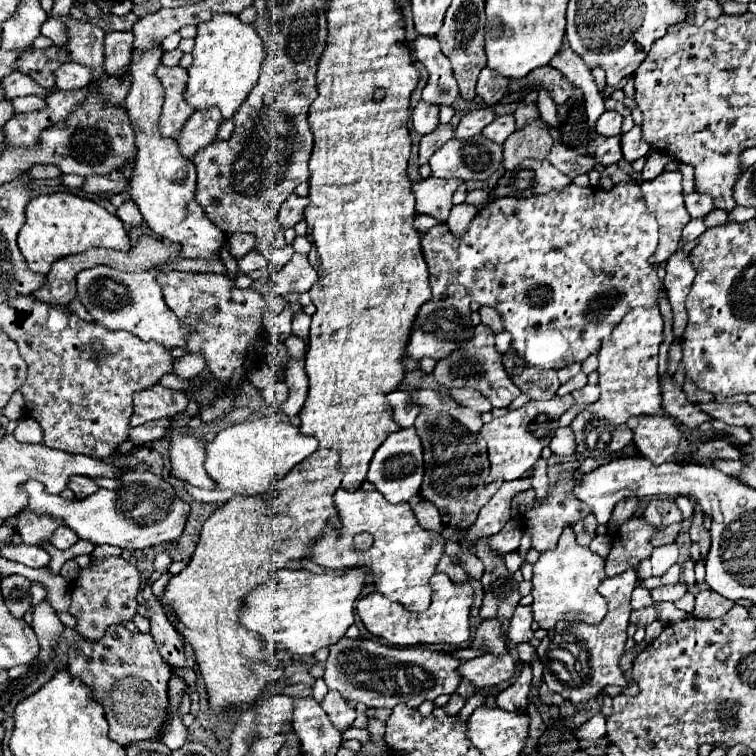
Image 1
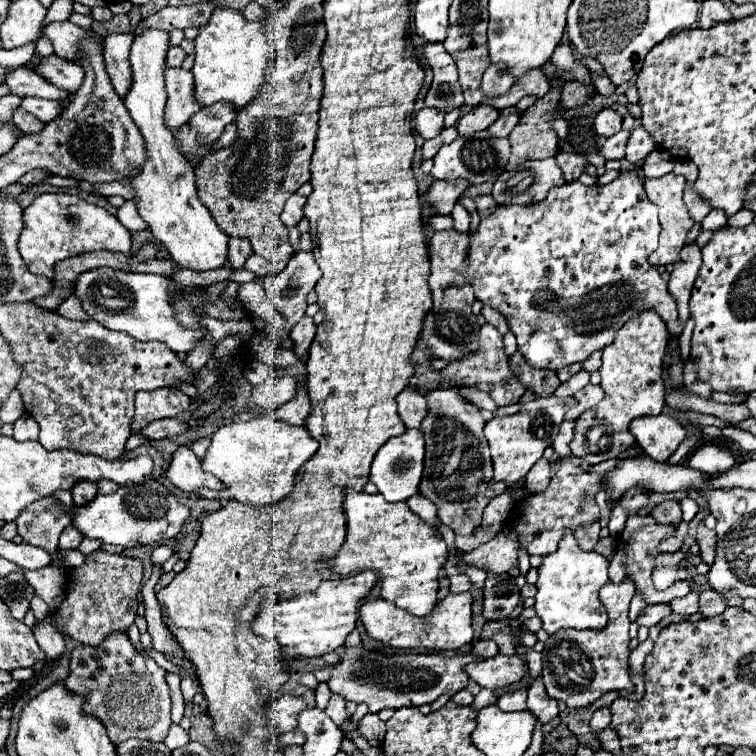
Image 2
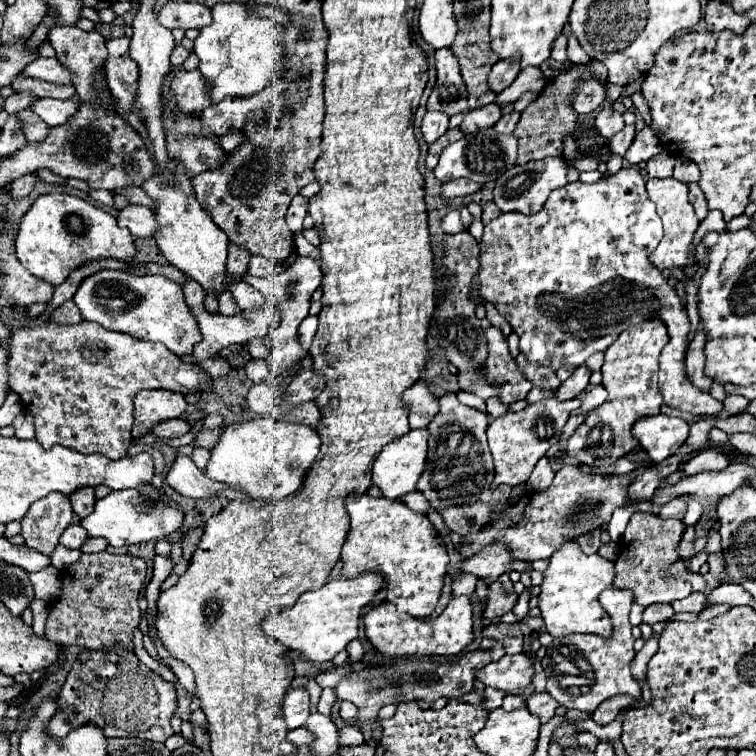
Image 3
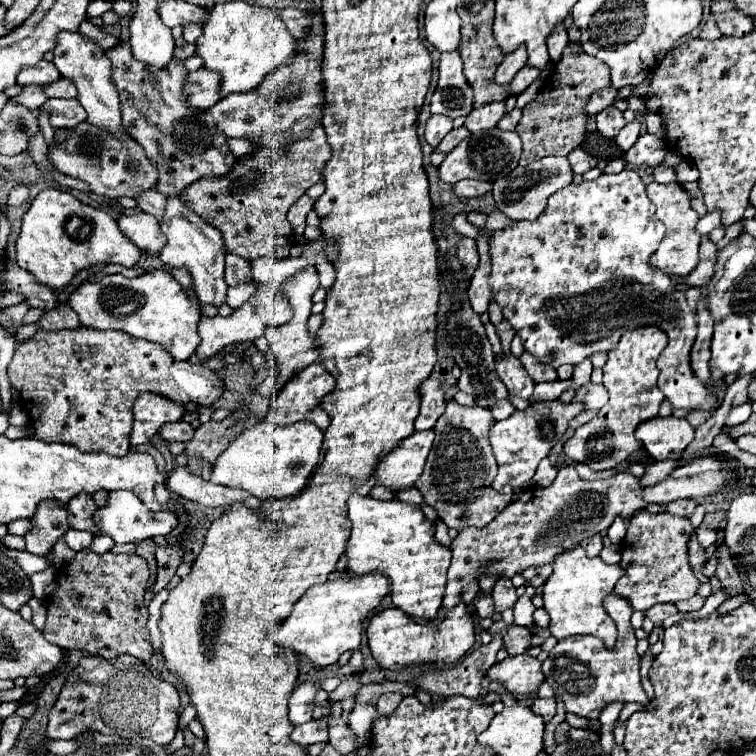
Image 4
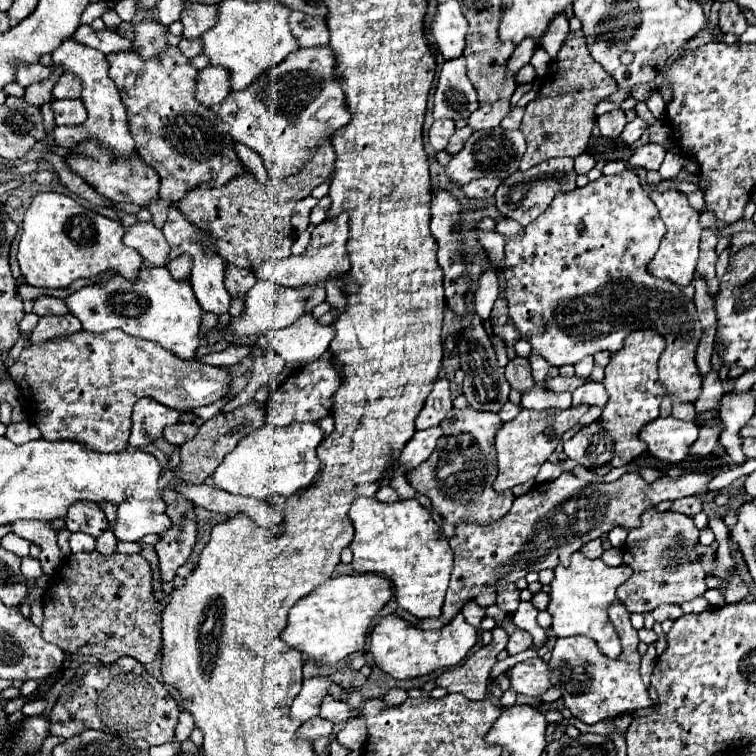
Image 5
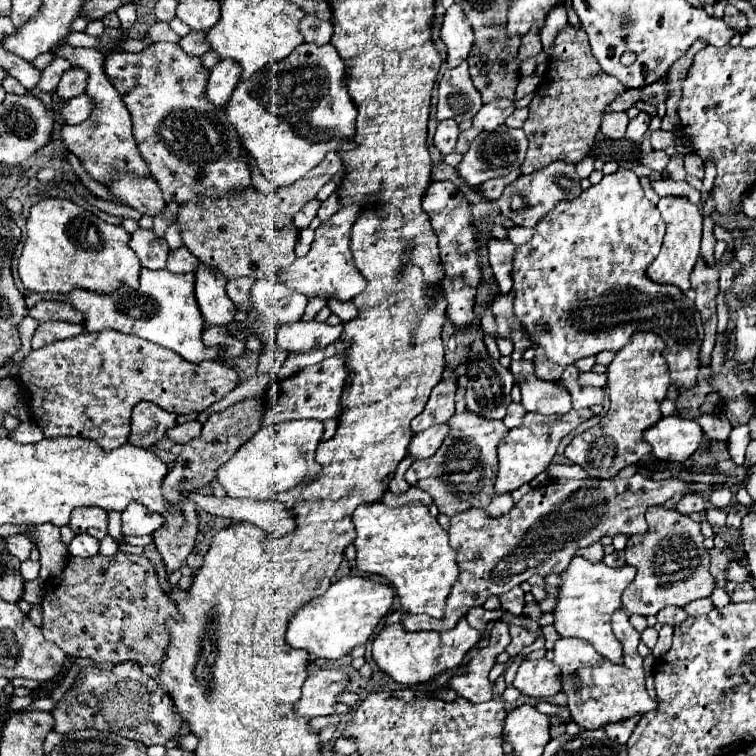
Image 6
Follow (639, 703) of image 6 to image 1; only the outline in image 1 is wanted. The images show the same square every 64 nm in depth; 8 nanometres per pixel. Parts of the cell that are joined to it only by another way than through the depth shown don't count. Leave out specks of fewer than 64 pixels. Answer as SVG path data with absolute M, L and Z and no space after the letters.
M626 570L620 576L606 578L598 592L604 594L608 602L608 614L606 618L596 624L576 624L576 622L558 622L554 630L548 632L548 636L538 646L538 658L544 664L544 682L550 688L550 692L560 694L564 700L572 704L586 702L602 692L606 686L628 686L626 676L620 670L620 658L624 656L626 648L626 628L630 624L630 594L636 588L636 572Z

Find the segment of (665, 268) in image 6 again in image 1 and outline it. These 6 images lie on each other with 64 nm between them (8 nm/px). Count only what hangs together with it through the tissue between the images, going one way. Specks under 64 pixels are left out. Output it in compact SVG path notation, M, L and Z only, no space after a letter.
M662 172L658 178L640 184L646 206L656 214L660 224L660 244L652 254L652 264L666 262L678 248L684 226L690 222L682 200L682 174Z

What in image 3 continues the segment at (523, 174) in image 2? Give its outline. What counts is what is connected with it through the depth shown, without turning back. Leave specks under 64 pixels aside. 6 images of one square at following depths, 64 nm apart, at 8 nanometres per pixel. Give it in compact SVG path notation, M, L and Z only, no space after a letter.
M544 158L538 162L528 162L526 166L514 166L512 170L504 172L494 184L494 204L502 212L522 212L522 214L536 214L544 206L548 194L556 188L568 184L566 178L566 160L564 158Z

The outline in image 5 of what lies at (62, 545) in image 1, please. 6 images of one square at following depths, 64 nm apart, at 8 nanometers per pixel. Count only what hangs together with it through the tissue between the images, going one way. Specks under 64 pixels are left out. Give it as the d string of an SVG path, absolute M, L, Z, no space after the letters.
M74 532L70 536L70 550L72 552L92 552L96 548L96 538L88 536L88 534L80 534Z

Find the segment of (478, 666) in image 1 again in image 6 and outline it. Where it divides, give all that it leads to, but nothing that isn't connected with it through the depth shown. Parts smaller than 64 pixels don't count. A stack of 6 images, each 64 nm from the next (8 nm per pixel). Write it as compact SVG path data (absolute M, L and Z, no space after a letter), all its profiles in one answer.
M522 662L514 686L532 698L550 698L562 690L560 668L554 662Z

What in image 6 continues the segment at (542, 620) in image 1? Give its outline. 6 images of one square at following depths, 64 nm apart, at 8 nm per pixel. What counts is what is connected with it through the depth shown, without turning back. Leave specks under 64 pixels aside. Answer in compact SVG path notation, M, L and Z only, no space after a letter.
M572 558L570 566L562 572L562 586L558 594L558 606L554 610L556 630L562 638L582 638L590 642L598 654L608 658L614 664L622 664L622 646L612 634L612 612L622 608L622 592L634 580L636 568L622 566L610 568L604 562L592 564L586 558Z

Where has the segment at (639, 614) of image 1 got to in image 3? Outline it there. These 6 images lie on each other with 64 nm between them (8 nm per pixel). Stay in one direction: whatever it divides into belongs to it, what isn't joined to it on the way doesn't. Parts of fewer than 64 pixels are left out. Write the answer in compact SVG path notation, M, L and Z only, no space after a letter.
M652 604L644 610L644 622L648 622L650 626L656 622L666 622L670 620L674 614L674 608L670 604Z

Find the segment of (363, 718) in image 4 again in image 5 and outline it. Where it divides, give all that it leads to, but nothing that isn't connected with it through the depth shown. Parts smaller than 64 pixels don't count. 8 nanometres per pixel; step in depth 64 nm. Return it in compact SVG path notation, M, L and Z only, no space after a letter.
M360 716L350 718L348 724L336 734L338 744L342 744L344 748L352 750L362 750L364 748L364 740L366 740L366 726L364 720Z

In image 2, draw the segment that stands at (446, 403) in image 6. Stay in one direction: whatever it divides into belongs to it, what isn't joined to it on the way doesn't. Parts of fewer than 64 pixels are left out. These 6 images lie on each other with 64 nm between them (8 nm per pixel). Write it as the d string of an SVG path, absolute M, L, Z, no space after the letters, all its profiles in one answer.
M408 386L396 396L396 400L398 414L404 420L406 428L420 428L424 416L428 416L428 402L424 400L424 394L418 388Z

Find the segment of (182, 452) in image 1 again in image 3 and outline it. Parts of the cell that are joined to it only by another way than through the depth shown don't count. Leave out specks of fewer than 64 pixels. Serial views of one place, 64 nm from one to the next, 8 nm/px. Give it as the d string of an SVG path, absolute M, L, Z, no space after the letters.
M178 456L172 470L166 476L166 482L170 488L174 488L178 494L186 498L196 498L196 500L210 500L218 498L220 492L224 492L228 486L210 480L206 474L202 474L192 458L188 456Z

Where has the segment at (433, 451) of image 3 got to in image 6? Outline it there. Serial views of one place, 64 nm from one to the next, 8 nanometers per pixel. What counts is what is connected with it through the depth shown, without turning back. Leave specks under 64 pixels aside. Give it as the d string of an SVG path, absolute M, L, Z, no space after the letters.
M472 412L454 414L448 420L452 432L448 440L442 444L440 452L430 456L428 460L416 460L406 470L406 482L410 486L426 490L438 510L446 516L460 514L472 506L486 510L490 516L498 518L510 512L514 506L510 494L496 494L494 480L498 472L498 460L496 460L496 448L500 440L506 436L508 428L502 420L486 420L482 416L476 416Z

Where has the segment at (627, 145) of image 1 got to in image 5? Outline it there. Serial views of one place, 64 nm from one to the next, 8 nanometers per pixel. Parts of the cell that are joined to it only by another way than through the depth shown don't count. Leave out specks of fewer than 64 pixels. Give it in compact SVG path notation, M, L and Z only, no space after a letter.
M650 142L646 146L638 146L628 162L630 162L630 166L636 166L636 168L658 170L664 160L664 154L666 154L666 150L662 146L656 146Z

